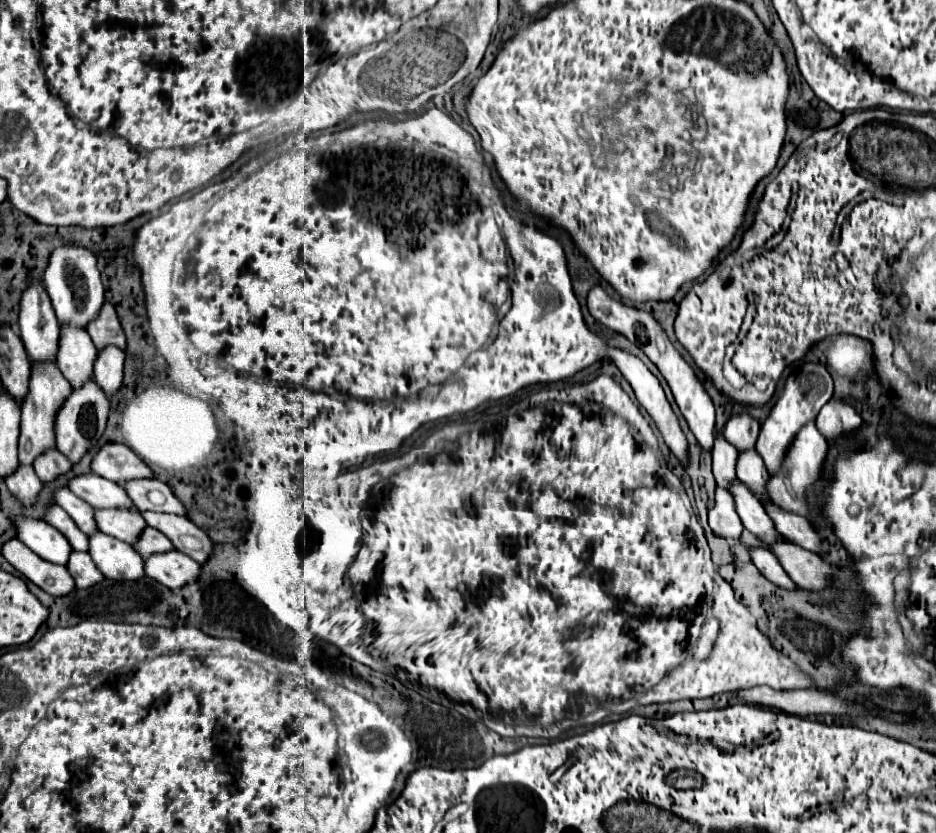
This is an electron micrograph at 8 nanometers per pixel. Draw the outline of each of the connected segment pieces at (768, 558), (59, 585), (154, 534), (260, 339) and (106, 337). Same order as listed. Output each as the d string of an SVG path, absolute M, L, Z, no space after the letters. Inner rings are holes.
M752 547L752 549L750 549L750 557L752 557L752 561L756 563L756 567L766 575L766 579L772 581L774 585L778 585L778 587L782 587L782 589L788 589L788 591L798 589L796 583L788 577L788 573L784 571L784 567L780 565L780 561L776 559L776 555L774 555L770 549Z
M18 539L8 541L4 545L2 555L28 581L32 581L34 585L38 585L46 593L52 593L54 597L68 595L74 589L74 585L76 585L66 567L60 567L60 565L54 565L54 563L48 563L48 561L40 559L34 551L24 547L24 543L20 543Z
M148 527L144 529L144 535L140 535L140 541L136 543L134 547L142 557L150 557L154 553L168 553L168 551L174 551L174 545L172 541L160 533L158 529L154 527Z
M334 145L324 155L304 155L300 153L282 153L274 159L270 159L258 173L244 179L238 187L228 191L222 199L218 199L210 209L206 209L200 215L190 215L194 211L186 211L188 215L180 215L178 219L178 203L172 205L166 213L160 217L148 221L144 227L136 233L136 247L134 247L134 259L136 265L142 269L144 279L144 291L148 295L148 319L150 329L154 335L154 341L162 353L162 357L170 365L170 381L172 387L186 391L194 397L200 397L204 401L216 401L220 403L226 417L230 417L234 423L240 421L242 429L248 433L248 449L280 449L280 443L286 443L288 447L294 447L298 451L298 463L304 461L312 467L330 467L338 465L340 469L348 469L352 465L361 464L367 457L396 451L400 443L410 437L420 425L444 417L452 417L456 413L466 413L476 409L488 399L502 399L512 393L516 393L522 387L534 385L534 383L554 383L566 377L572 377L576 371L608 357L614 361L614 365L620 369L620 373L626 377L626 381L634 387L634 395L638 403L646 409L646 413L652 417L658 433L662 435L664 443L672 451L672 455L680 461L682 467L688 463L688 443L686 437L678 425L678 417L674 415L658 379L648 371L648 367L634 355L624 353L622 349L608 347L598 335L594 335L580 313L578 299L572 291L570 281L558 281L556 277L560 273L568 275L566 259L560 243L546 233L538 231L536 227L522 225L514 217L510 217L502 203L502 239L500 229L494 221L494 213L490 207L480 205L478 199L470 199L470 193L466 187L460 187L460 177L456 169L452 167L436 167L436 161L420 163L420 157L414 153L400 153L400 151L386 151L386 149L354 149L344 145ZM506 247L512 255L514 263L514 279L510 281L512 291L512 307L510 315L506 315L498 325L498 337L488 345L492 325L496 321L496 307L502 305L508 299L508 275L510 269L506 265ZM184 253L190 255L190 259L184 265ZM476 353L475 359L471 357ZM438 385L440 389L436 393L420 393L426 387Z
M106 303L100 311L100 319L96 319L96 323L88 325L88 335L92 337L94 345L98 351L114 345L118 349L126 349L126 337L124 331L120 327L118 315L114 311L114 307L110 303Z

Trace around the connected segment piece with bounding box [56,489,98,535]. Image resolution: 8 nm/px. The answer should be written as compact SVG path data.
M58 489L56 491L56 503L76 521L76 525L86 535L94 535L98 531L98 525L94 519L94 509L86 501L82 501L80 497L76 497L70 489Z

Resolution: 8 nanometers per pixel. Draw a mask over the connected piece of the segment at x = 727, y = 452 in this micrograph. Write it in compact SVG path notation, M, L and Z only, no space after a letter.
M716 435L712 459L714 459L714 477L716 477L718 487L730 491L732 481L736 479L736 459L738 459L738 453L724 439L724 435Z

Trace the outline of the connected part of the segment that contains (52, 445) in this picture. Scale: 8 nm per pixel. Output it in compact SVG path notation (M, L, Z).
M40 363L32 367L30 375L30 391L28 397L22 403L22 423L20 423L20 445L18 455L22 465L32 465L36 457L42 453L56 449L56 433L54 433L54 419L64 401L70 397L68 393L72 387L68 387L68 381L64 375L60 375L60 369L54 363Z

